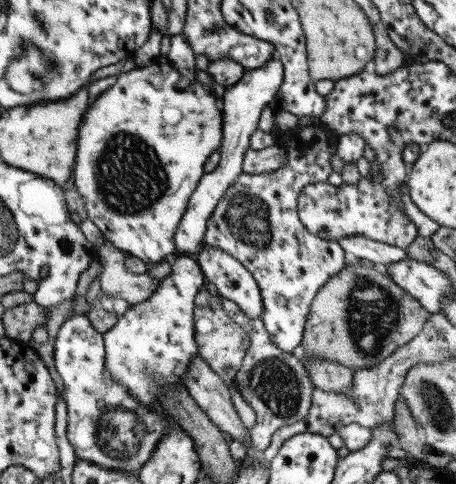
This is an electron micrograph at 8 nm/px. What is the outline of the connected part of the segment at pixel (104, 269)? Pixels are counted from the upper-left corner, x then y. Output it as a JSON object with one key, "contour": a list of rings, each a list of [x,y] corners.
{"contour":[[[107,242],[101,243],[96,251],[101,267],[97,299],[99,295],[107,295],[135,304],[151,297],[151,292],[160,279],[153,279],[147,273],[136,275],[126,271],[123,266],[126,254]]]}

